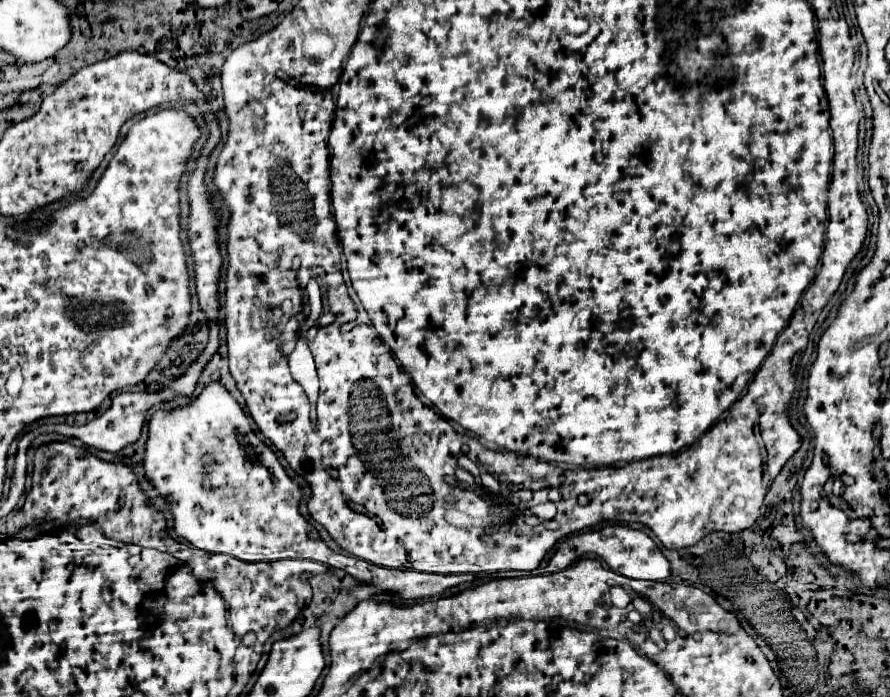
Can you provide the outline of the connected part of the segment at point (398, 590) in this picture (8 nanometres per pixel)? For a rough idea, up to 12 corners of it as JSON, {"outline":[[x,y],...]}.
{"outline":[[220,382],[154,412],[142,466],[174,532],[304,558],[402,600],[428,574],[330,550]]}

